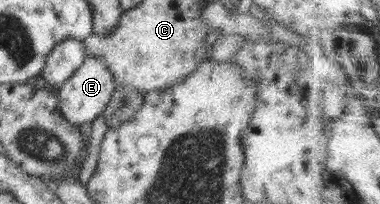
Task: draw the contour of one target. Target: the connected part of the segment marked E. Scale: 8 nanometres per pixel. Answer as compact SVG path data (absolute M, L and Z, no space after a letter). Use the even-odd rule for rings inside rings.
M87 55L79 69L56 90L62 116L72 125L83 125L87 121L93 121L106 110L115 89L113 74L102 59L95 55Z

